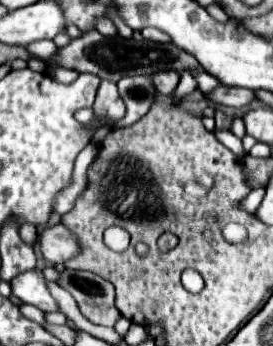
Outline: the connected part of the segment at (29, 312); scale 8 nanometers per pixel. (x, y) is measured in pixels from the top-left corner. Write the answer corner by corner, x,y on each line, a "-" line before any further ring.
23,304
21,306
21,312
23,312
23,316
27,316
29,320
33,320
33,322
37,322
37,324
47,324
47,320
45,320
45,314
39,310
39,308
35,308
35,306
27,306
27,304

